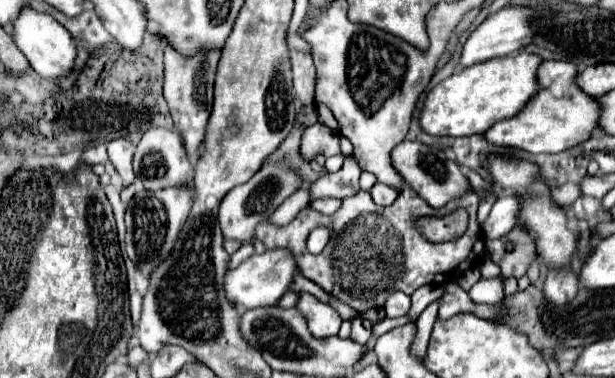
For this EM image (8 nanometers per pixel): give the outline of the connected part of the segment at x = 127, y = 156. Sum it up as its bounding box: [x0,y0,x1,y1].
[108,138,136,186]

